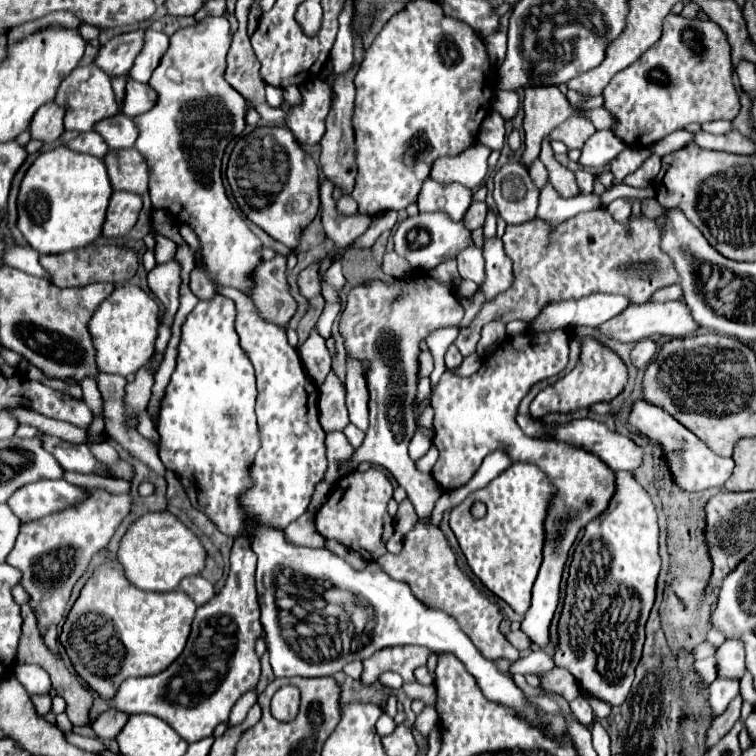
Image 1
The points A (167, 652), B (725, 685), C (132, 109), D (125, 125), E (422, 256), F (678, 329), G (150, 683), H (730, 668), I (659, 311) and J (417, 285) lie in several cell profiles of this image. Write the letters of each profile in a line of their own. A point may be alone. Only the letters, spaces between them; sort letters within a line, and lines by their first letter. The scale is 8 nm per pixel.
A
B
C
D
E
F I
G
H
J

